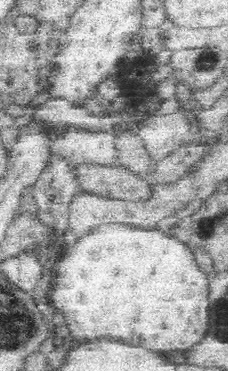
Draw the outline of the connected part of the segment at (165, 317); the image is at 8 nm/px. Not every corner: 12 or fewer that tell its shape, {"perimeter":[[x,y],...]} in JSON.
{"perimeter":[[101,224],[51,302],[81,344],[161,354],[209,328],[210,275],[173,236]]}

